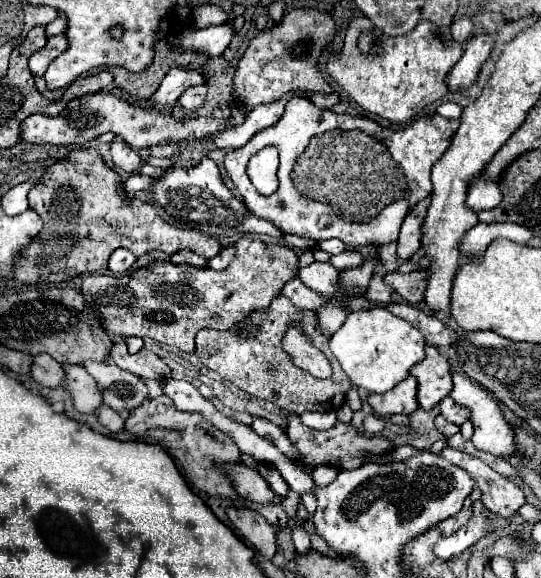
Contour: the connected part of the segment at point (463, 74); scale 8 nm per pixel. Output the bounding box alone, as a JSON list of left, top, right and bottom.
[446,34,496,92]

